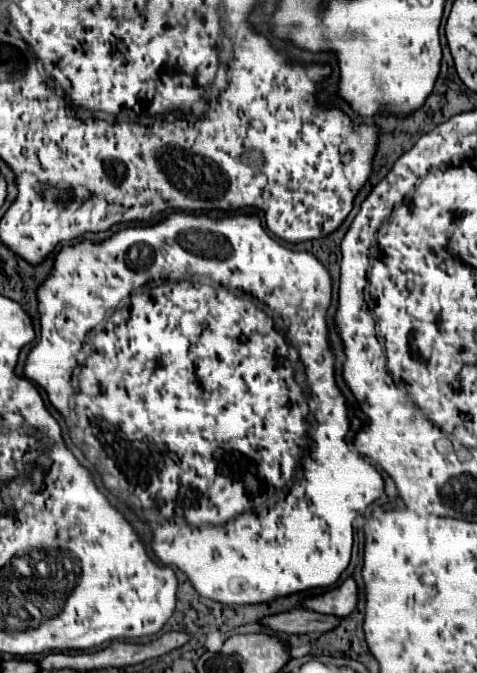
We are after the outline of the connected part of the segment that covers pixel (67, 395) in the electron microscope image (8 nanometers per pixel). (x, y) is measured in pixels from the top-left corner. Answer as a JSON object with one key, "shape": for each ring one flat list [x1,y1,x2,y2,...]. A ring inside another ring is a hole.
{"shape":[[175,212,155,226,123,228,101,244,83,240,77,246,63,248,55,258,51,276,45,280,37,294,41,314,41,340,27,356,25,376,45,388,51,404,65,416,71,440,83,450,85,458,101,470,105,486,133,510,153,510,165,516,165,521,151,522,151,546,163,564,181,566,201,596,221,604,259,604,295,592,327,588,337,582,351,560,353,520,361,510,365,510,375,498,383,494,383,478,365,458,357,456,357,452,353,452,345,440,349,432,347,404,335,384,333,354,327,344,325,324,325,314,331,304,331,276,313,254,285,248,263,230,259,218,255,216,229,216,215,220,209,216],[235,290,247,292,249,296,237,296],[87,342,93,346,93,352,85,360,77,384,73,380,73,372,77,368,75,356],[289,346,295,346,299,352,297,378,293,376,293,368,289,364,285,366,285,356,281,356,281,352,285,352],[277,488,287,492,287,496,279,498,273,506,265,506,267,498,271,498],[241,512,245,512,245,518,235,518],[225,522,228,523,223,526,205,526]]}

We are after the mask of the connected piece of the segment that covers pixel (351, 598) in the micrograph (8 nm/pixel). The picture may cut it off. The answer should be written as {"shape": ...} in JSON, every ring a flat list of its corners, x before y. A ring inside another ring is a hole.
{"shape":[[347,578,341,586,331,588,323,594,307,596,301,602,301,608,319,612,319,614,333,614,333,616,349,616,357,604,357,584,353,578]]}

